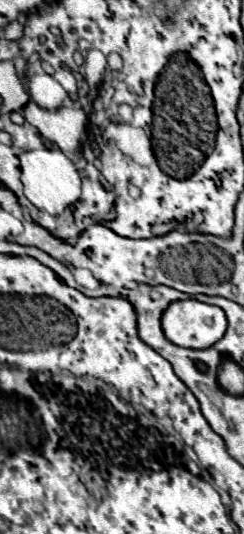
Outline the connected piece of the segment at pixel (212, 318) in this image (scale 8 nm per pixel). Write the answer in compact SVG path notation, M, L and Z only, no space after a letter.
M196 299L174 301L162 315L164 335L188 349L206 349L226 335L226 313Z

